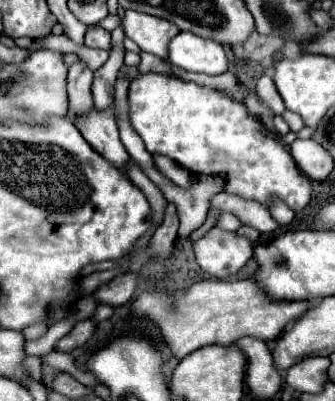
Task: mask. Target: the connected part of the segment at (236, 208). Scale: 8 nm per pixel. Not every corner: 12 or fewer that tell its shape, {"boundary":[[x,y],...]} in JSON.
{"boundary":[[219,193],[211,209],[223,209],[241,223],[269,233],[279,229],[269,209],[231,193]]}

